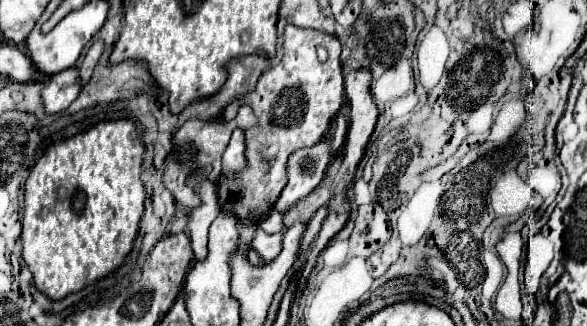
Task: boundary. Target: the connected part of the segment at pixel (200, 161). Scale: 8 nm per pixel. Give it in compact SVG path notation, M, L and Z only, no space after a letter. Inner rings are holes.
M241 107L239 115L233 121L199 121L199 119L189 119L183 127L179 127L173 135L173 149L167 157L167 165L165 165L165 177L163 183L167 185L167 189L175 195L177 203L193 209L199 205L197 195L193 193L193 183L197 181L215 181L221 173L221 155L229 143L231 131L235 128L247 130L255 125L255 117L253 111L249 107Z

